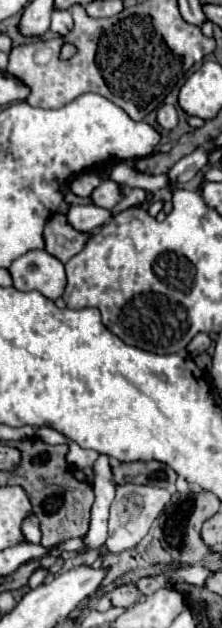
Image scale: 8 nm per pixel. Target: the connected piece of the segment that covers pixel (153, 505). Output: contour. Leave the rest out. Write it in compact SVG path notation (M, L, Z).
M126 483L116 489L116 499L110 507L110 523L108 523L108 553L122 553L140 543L140 539L148 533L152 521L160 515L160 511L170 503L170 493L166 489L158 489L152 485L134 485Z

